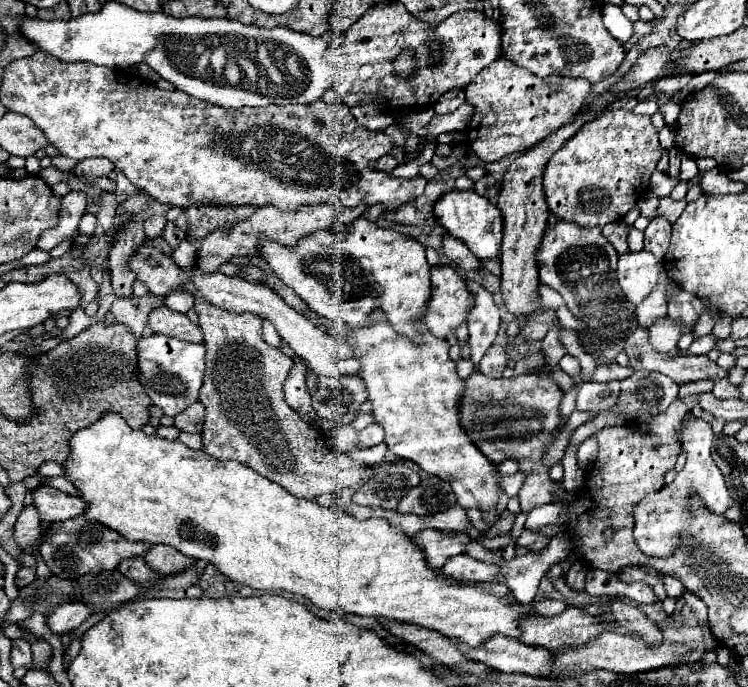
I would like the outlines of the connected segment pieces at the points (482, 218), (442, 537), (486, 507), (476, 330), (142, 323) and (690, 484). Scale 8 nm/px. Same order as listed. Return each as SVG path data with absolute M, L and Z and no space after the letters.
M449 190L439 196L439 200L433 206L433 212L439 220L439 224L457 240L469 246L477 258L497 258L501 236L503 236L503 218L495 204L491 204L485 196L479 196L475 190Z
M423 530L423 534L415 536L415 542L427 556L427 564L431 568L443 568L443 564L463 554L467 544L471 542L467 532L445 532L445 530Z
M377 310L373 314L373 322L365 328L351 330L347 344L353 348L355 356L361 362L359 376L367 384L369 402L373 404L373 418L379 422L385 430L385 444L387 448L405 460L411 460L421 466L423 472L443 478L453 486L453 492L457 496L457 502L463 508L477 508L483 514L493 514L497 510L501 484L495 470L495 464L481 454L481 450L471 442L467 432L461 426L459 420L459 404L461 396L465 394L465 382L457 376L457 366L449 358L449 344L447 340L435 338L425 324L421 322L421 334L425 334L425 342L421 346L415 346L409 342L409 338L401 338L387 322L387 318Z
M467 282L471 292L477 296L477 302L467 318L469 332L469 346L471 346L471 360L475 364L481 362L487 348L493 344L497 332L499 332L499 308L493 302L491 292L487 292L477 282Z
M145 294L141 298L131 296L131 298L115 298L111 314L115 316L117 322L129 326L133 330L133 334L141 336L149 336L151 330L147 326L147 316L153 308L163 306L163 298L157 298L153 294Z
M689 416L689 420L685 422L683 440L681 440L681 446L687 452L685 468L681 472L677 472L675 480L669 486L665 486L661 492L653 492L653 494L645 496L635 506L635 530L633 530L635 542L645 554L667 558L679 550L681 516L691 514L687 508L687 498L691 494L697 494L701 498L701 504L713 514L723 516L731 508L724 476L711 458L711 442L713 442L713 430L711 430L709 422Z

